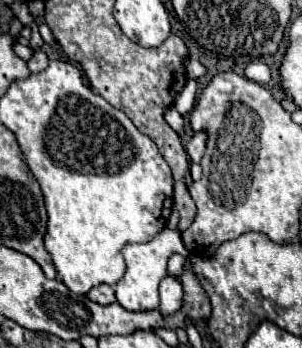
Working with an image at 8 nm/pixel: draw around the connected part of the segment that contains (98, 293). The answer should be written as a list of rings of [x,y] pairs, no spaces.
[[[101,284],[97,288],[91,288],[87,292],[87,298],[97,302],[97,304],[113,304],[115,302],[115,292],[113,292],[113,286],[109,284]]]

